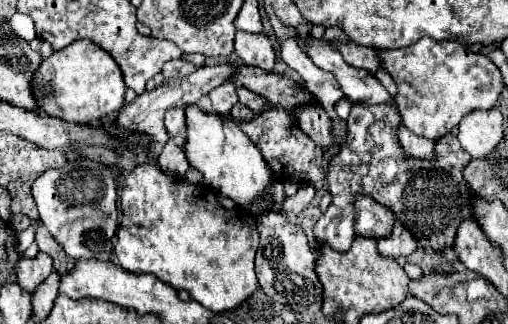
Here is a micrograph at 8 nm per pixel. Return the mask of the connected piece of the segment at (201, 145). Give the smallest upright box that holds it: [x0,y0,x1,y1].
[186,104,274,208]

